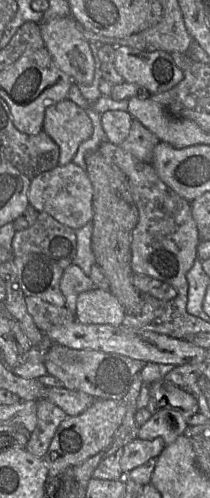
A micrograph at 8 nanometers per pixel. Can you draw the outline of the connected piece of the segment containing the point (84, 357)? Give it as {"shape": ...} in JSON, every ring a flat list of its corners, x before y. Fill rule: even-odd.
{"shape":[[50,344,42,354,47,375,58,379,62,387,85,393,95,399,121,400,127,393,136,374,146,365,144,362,117,354,95,350,76,350,59,344]]}

